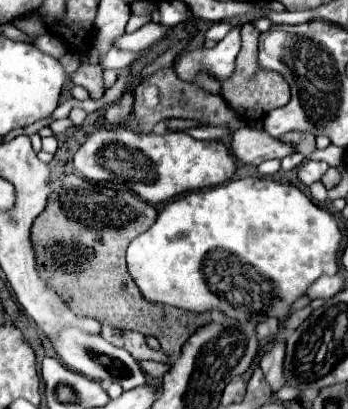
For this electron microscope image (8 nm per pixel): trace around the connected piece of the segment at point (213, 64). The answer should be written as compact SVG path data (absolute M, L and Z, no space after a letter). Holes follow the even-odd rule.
M239 25L223 39L217 43L217 47L207 49L193 49L189 53L183 53L175 61L175 71L179 79L191 81L199 71L209 71L217 79L225 79L233 73L235 69L235 57L241 49L241 37L239 37ZM229 41L229 43L227 43Z

